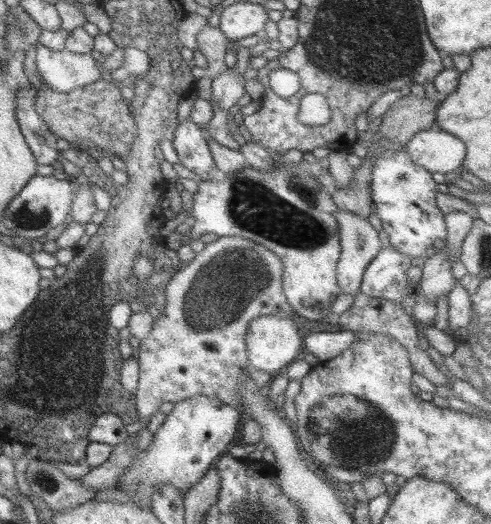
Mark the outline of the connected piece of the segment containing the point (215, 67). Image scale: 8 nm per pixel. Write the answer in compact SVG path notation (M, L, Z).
M207 24L196 35L196 48L201 51L207 61L205 71L210 79L227 69L224 64L227 44L228 41L220 29L212 28Z

